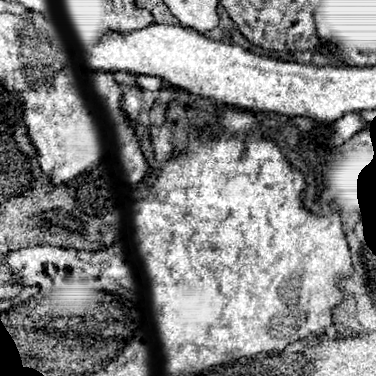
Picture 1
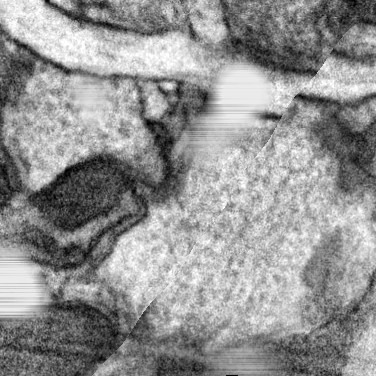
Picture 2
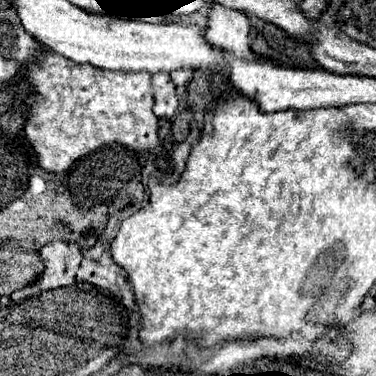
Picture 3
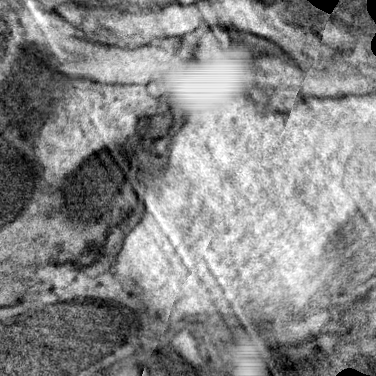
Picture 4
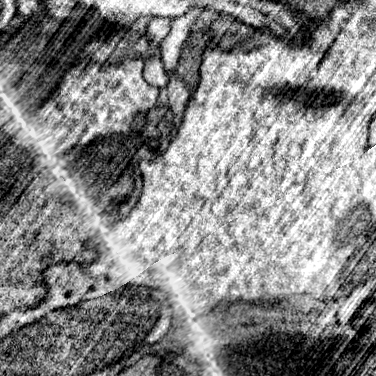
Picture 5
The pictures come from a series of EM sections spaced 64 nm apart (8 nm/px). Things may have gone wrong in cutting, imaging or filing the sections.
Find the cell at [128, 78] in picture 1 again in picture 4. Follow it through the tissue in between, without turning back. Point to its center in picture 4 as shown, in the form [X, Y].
[155, 89]

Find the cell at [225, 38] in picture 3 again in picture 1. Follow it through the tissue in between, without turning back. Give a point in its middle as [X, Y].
[192, 0]

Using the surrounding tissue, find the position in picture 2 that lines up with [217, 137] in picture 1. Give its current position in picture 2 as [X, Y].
[232, 142]

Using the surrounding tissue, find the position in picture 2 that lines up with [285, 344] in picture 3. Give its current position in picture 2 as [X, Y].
[297, 335]

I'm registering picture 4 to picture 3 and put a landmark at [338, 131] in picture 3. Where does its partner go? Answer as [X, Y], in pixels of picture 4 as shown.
[341, 125]

